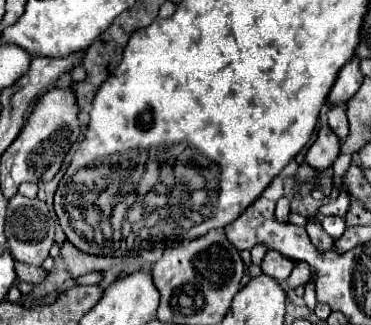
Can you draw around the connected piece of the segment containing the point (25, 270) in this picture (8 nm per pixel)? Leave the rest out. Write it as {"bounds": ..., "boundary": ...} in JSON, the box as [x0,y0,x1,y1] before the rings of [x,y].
{"bounds":[16,263,48,283],"boundary":[[[16,263],[16,273],[18,273],[18,279],[20,281],[26,281],[26,283],[42,283],[48,275],[48,271],[44,267],[30,267],[30,265],[18,265]]]}

